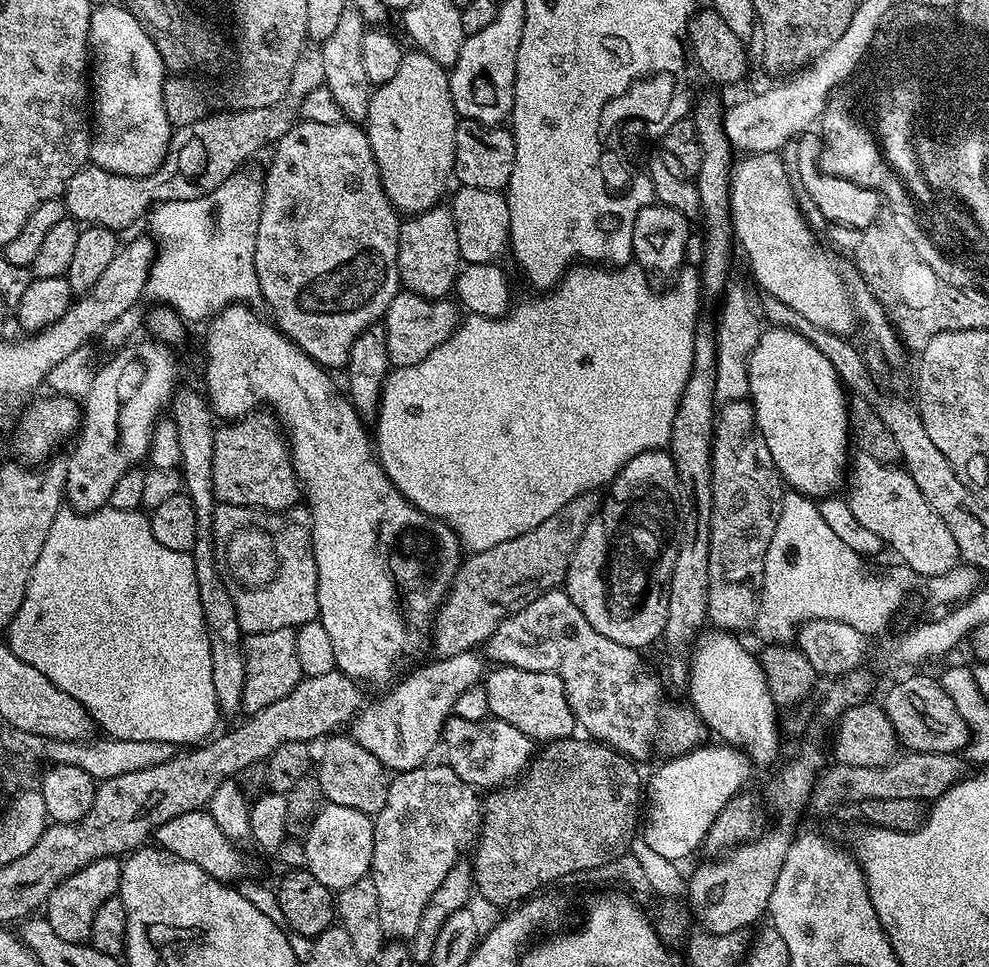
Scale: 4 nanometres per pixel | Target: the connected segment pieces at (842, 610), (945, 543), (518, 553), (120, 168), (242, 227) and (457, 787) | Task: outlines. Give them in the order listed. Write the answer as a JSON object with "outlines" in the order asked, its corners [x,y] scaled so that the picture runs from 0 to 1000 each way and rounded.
{"outlines":[[[[794,508],[791,532],[787,536],[783,556],[779,556],[779,569],[775,569],[772,607],[768,609],[762,654],[772,661],[774,667],[779,667],[801,666],[809,646],[817,641],[855,643],[855,647],[863,647],[863,651],[868,651],[875,660],[892,653],[910,629],[906,604],[902,600],[889,600],[881,596],[870,579],[873,579],[871,572],[859,569],[859,565],[855,565],[855,560],[851,560],[851,556],[847,556],[839,544],[835,544],[824,516],[812,513],[809,509]]],[[[870,467],[867,473],[867,476],[865,473],[859,480],[855,516],[868,540],[883,549],[884,552],[892,555],[895,564],[899,568],[903,567],[917,585],[922,590],[932,595],[932,598],[954,595],[954,593],[959,593],[968,586],[972,578],[965,552],[962,552],[957,545],[957,540],[953,540],[952,536],[949,536],[940,521],[936,519],[936,515],[924,496],[920,494],[918,488],[905,480],[888,478],[888,474],[880,474],[880,469],[875,467]]],[[[602,508],[590,509],[577,516],[572,523],[552,536],[547,543],[532,552],[518,556],[513,560],[504,560],[504,565],[495,565],[495,569],[476,572],[461,590],[461,600],[457,603],[457,611],[445,626],[439,638],[439,648],[435,654],[436,669],[441,669],[440,677],[448,680],[464,674],[475,674],[488,667],[499,656],[499,651],[513,637],[531,628],[547,614],[567,607],[573,599],[575,582],[579,571],[592,551],[593,544],[599,539],[607,526],[607,515]]],[[[117,2],[94,7],[89,48],[95,67],[91,74],[95,100],[92,169],[117,181],[151,182],[167,169],[176,135],[166,113],[164,58],[140,19]]],[[[248,173],[236,179],[235,182],[229,184],[226,188],[218,196],[212,201],[208,201],[204,205],[197,205],[191,208],[168,208],[160,210],[152,219],[152,240],[156,245],[160,260],[158,268],[154,270],[154,277],[150,281],[150,293],[148,295],[149,305],[154,305],[158,309],[157,313],[162,316],[175,319],[180,326],[186,328],[187,332],[194,331],[209,332],[228,319],[231,314],[248,313],[252,316],[258,315],[258,310],[264,309],[263,297],[261,296],[261,283],[257,279],[257,250],[261,242],[261,230],[263,229],[263,210],[267,207],[267,178],[264,175]]],[[[434,788],[419,796],[401,798],[393,806],[390,829],[378,844],[374,901],[374,909],[382,920],[382,949],[389,969],[404,974],[416,973],[439,920],[447,916],[447,908],[451,908],[453,901],[460,896],[461,880],[478,872],[479,858],[484,857],[486,847],[487,827],[482,816],[467,809],[452,789]]]]}

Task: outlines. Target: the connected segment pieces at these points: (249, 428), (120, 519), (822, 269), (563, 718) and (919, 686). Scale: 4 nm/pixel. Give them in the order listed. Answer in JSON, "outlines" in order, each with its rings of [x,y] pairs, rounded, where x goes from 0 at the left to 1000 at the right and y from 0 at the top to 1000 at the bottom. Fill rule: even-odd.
{"outlines":[[[[260,424],[251,427],[249,430],[244,430],[234,436],[228,437],[225,441],[219,442],[216,449],[216,490],[215,490],[215,511],[218,513],[219,518],[224,521],[240,521],[241,523],[249,523],[250,525],[266,525],[275,532],[287,532],[299,521],[299,516],[304,516],[305,506],[303,504],[303,495],[299,492],[299,487],[295,481],[295,468],[291,462],[289,448],[282,434],[278,429],[271,424]]],[[[72,523],[62,524],[55,541],[51,543],[51,552],[47,552],[47,560],[42,560],[42,573],[38,573],[38,581],[34,581],[34,589],[30,589],[24,622],[9,643],[6,657],[8,671],[14,677],[22,680],[22,685],[34,689],[34,693],[42,693],[42,697],[47,697],[47,701],[51,701],[59,714],[78,724],[91,737],[96,752],[106,753],[109,756],[106,758],[114,765],[159,765],[175,771],[194,771],[209,766],[219,756],[218,744],[223,744],[224,737],[217,722],[212,660],[209,659],[209,647],[201,622],[197,581],[191,572],[177,571],[164,565],[164,560],[156,556],[154,539],[145,528],[137,525],[119,527],[106,523],[95,529],[78,529]]],[[[761,157],[745,164],[740,177],[740,238],[743,247],[752,255],[760,285],[774,298],[776,305],[793,312],[823,337],[856,349],[866,339],[866,319],[857,303],[857,294],[845,274],[845,269],[825,249],[826,241],[817,232],[805,208],[797,183],[794,162],[783,157]]],[[[502,689],[488,700],[487,710],[491,714],[494,737],[503,745],[516,747],[516,751],[520,751],[520,755],[528,755],[528,759],[535,761],[540,767],[573,765],[581,758],[578,756],[583,756],[582,739],[578,737],[576,726],[572,722],[572,709],[568,705],[568,701],[564,701],[564,697]]],[[[918,699],[910,703],[892,723],[894,737],[906,756],[906,764],[919,778],[974,779],[979,770],[980,751],[969,738],[964,723],[957,718],[949,702]]]]}

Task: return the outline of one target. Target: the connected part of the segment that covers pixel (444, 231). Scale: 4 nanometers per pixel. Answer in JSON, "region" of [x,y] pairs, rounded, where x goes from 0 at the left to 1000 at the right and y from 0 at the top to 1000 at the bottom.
{"region":[[[442,213],[414,222],[404,233],[400,247],[402,283],[412,301],[430,306],[432,310],[448,310],[461,297],[467,270],[463,259],[463,238],[459,238],[456,214]]]}

